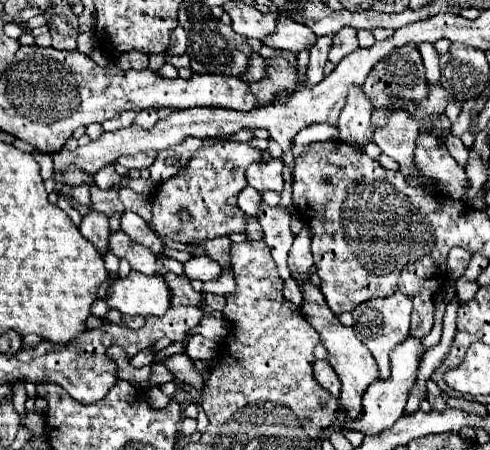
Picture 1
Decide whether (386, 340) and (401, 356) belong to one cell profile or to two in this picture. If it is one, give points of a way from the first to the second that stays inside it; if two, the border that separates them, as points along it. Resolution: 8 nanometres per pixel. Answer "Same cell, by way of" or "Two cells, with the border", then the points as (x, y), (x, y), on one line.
Two cells, with the border (377, 380), (385, 381), (385, 378), (390, 377), (391, 352), (398, 345), (401, 345), (406, 340), (406, 337), (409, 334)

